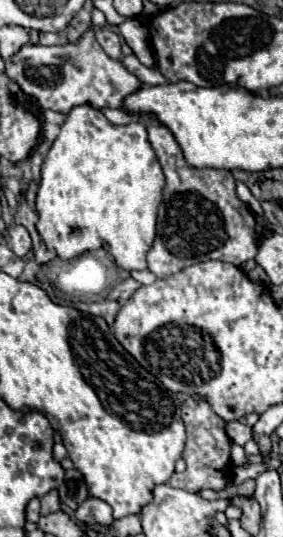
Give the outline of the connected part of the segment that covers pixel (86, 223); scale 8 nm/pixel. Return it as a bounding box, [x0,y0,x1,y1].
[36,106,164,272]

